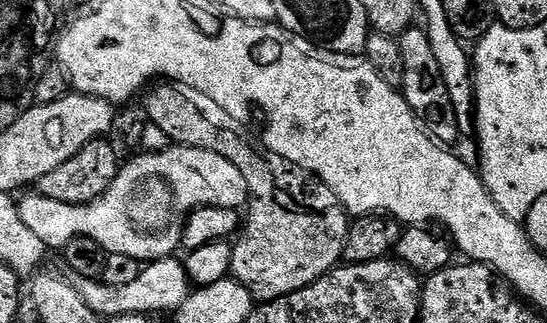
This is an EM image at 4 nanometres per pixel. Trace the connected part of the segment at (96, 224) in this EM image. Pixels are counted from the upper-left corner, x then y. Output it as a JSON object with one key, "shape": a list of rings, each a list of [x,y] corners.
{"shape":[[[170,145],[164,151],[140,154],[130,163],[120,164],[107,193],[92,203],[64,203],[40,193],[22,194],[17,208],[23,221],[49,249],[63,249],[73,238],[91,238],[109,255],[152,261],[170,258],[176,252],[173,250],[182,246],[185,220],[199,208],[241,209],[249,202],[249,186],[243,173],[219,153],[205,147]]]}

